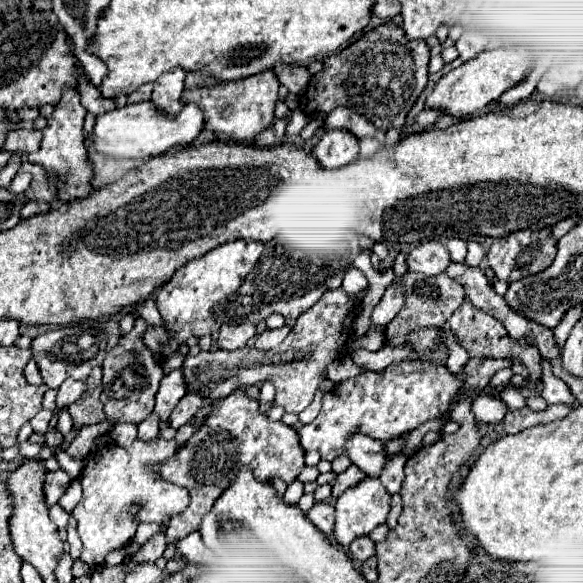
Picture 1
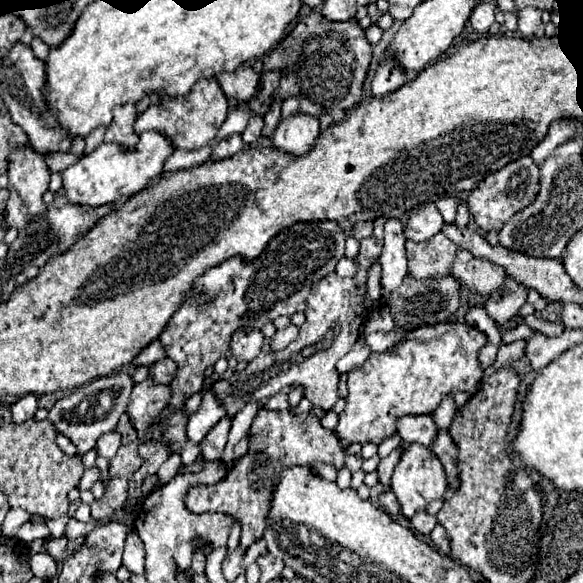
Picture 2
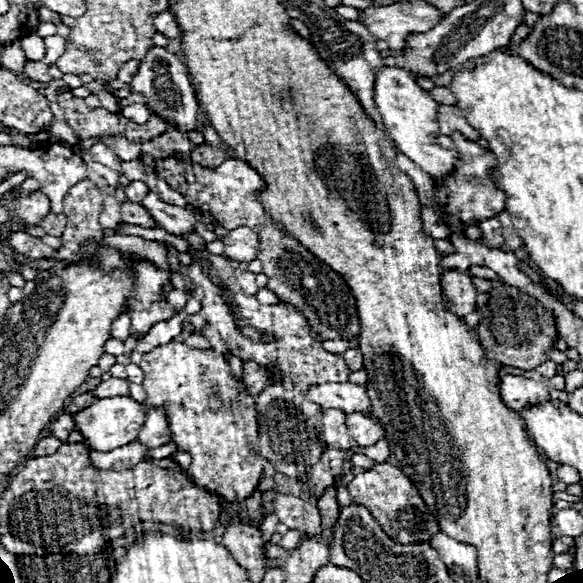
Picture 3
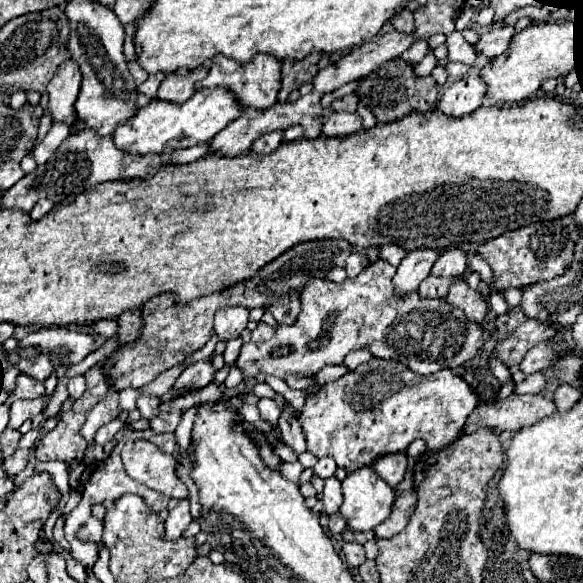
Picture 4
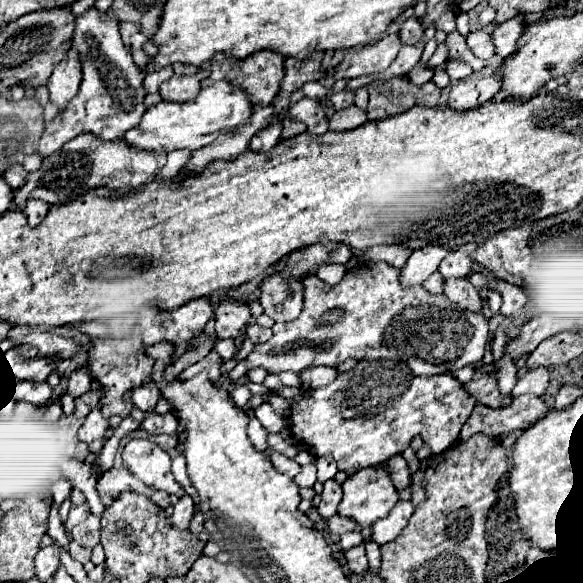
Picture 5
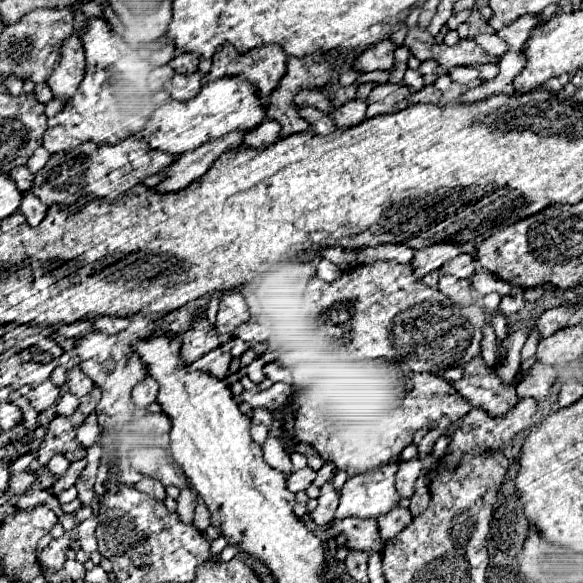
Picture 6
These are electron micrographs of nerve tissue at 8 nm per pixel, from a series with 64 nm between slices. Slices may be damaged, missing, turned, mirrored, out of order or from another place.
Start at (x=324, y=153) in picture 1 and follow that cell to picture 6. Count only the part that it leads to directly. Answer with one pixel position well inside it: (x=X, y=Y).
(x=353, y=112)

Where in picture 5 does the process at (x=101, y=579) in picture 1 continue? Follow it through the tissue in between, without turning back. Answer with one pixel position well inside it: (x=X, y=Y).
(x=140, y=544)

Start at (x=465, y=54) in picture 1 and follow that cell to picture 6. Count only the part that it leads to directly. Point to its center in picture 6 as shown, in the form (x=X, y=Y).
(x=517, y=34)

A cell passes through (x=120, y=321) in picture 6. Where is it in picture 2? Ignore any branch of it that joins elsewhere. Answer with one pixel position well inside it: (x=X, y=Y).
(x=161, y=372)

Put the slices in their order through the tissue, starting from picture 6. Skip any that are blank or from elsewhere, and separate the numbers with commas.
6, 5, 4, 3, 2, 1

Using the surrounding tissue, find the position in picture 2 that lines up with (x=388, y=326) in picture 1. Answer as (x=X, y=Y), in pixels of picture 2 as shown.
(x=394, y=299)

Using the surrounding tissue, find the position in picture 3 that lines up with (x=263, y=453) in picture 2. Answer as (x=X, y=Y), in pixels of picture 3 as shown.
(x=129, y=268)

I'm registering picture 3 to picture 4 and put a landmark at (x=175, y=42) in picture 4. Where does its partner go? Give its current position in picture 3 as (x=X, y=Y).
(x=496, y=107)

